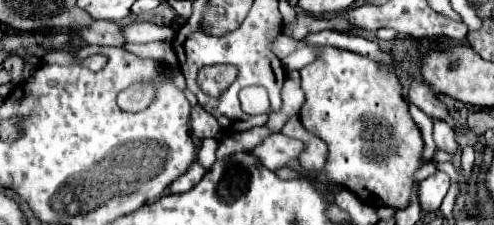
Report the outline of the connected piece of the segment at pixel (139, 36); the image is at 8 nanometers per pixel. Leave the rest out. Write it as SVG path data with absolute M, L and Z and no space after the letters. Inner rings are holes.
M133 23L133 25L121 25L123 27L123 39L131 43L149 43L149 41L171 41L175 31L171 27L159 27L153 23Z

